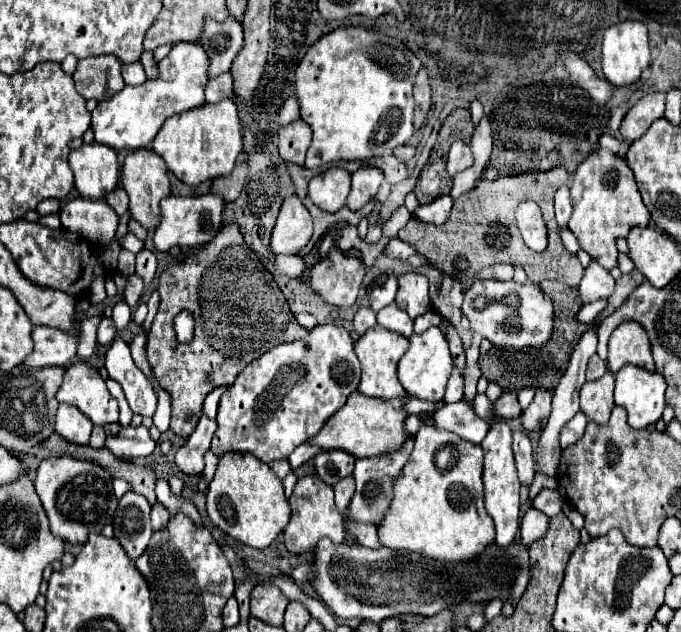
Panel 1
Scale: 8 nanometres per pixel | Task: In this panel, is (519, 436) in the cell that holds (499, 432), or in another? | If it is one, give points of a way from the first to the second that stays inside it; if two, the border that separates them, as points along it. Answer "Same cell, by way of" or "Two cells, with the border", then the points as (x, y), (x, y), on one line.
Two cells, with the border (513, 432), (512, 451), (516, 462), (517, 474), (519, 480), (521, 481), (521, 484)

